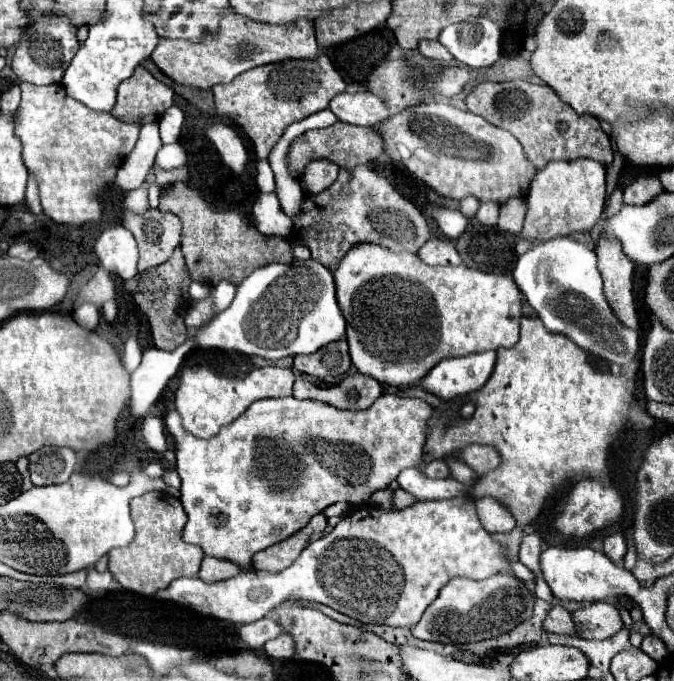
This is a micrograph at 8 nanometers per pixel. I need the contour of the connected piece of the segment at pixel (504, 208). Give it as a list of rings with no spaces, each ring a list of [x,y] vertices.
[[[512,198],[500,206],[500,218],[498,218],[498,228],[508,230],[512,234],[520,234],[524,218],[526,218],[526,200],[524,198]]]

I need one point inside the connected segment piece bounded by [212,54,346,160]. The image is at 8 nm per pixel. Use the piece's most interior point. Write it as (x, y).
(264, 101)

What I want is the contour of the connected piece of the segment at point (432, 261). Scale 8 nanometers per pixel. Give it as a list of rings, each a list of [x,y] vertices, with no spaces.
[[[432,238],[422,246],[418,252],[420,260],[428,266],[446,266],[446,264],[460,264],[460,256],[454,248],[454,242],[446,242],[440,238]]]

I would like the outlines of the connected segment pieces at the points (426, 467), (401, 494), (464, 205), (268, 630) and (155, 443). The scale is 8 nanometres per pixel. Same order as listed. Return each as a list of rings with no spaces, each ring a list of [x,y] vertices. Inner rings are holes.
[[[432,460],[428,464],[422,464],[420,470],[424,476],[430,476],[430,478],[450,478],[448,466],[444,460]]]
[[[398,488],[394,492],[394,504],[396,504],[396,508],[406,508],[406,506],[412,506],[414,502],[416,502],[416,496],[406,494],[406,490],[402,490],[402,488]]]
[[[468,196],[468,198],[464,198],[464,200],[460,202],[460,212],[462,212],[464,216],[474,216],[476,210],[478,210],[478,206],[480,206],[480,200],[474,198],[474,196]]]
[[[262,618],[256,620],[252,624],[246,624],[240,628],[240,638],[252,648],[252,650],[260,650],[268,640],[276,638],[282,632],[282,628],[278,624],[274,624],[272,618]]]
[[[156,416],[144,418],[142,436],[144,436],[146,448],[150,448],[150,450],[154,450],[154,452],[166,452],[166,450],[168,450],[166,432],[164,432],[164,422],[162,422],[162,418],[156,418]]]

